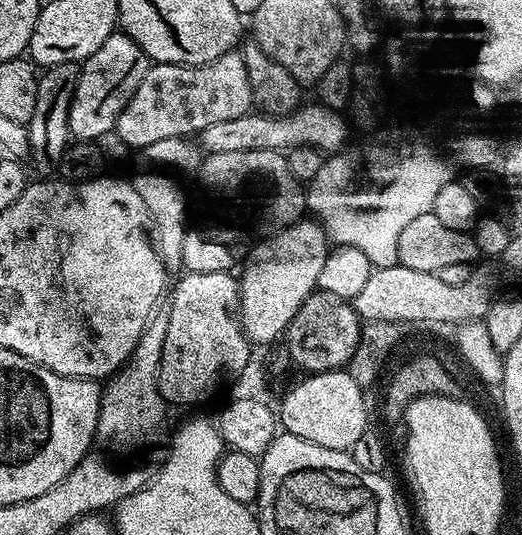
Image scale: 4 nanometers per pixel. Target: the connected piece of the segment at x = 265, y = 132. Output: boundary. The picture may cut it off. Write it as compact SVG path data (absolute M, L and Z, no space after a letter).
M320 102L312 103L302 103L301 107L286 116L267 116L263 112L250 110L239 118L215 122L199 133L200 151L211 156L239 154L247 150L281 152L294 148L315 148L322 154L340 153L346 147L345 139L349 136L349 128L341 117L344 115L338 109L327 108Z

